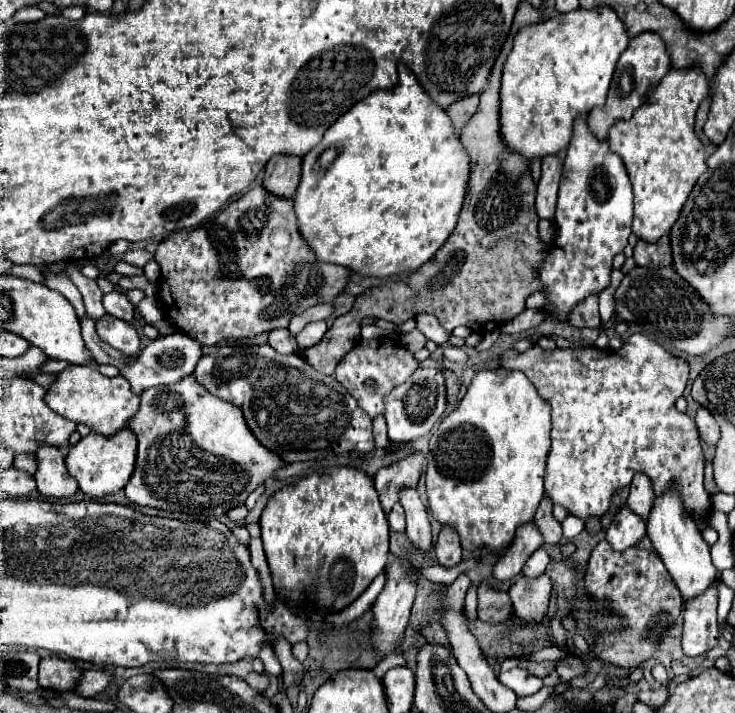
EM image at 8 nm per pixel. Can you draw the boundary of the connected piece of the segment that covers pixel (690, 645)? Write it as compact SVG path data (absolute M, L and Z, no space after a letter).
M709 587L697 599L685 603L681 647L687 657L705 655L717 645L717 589Z

